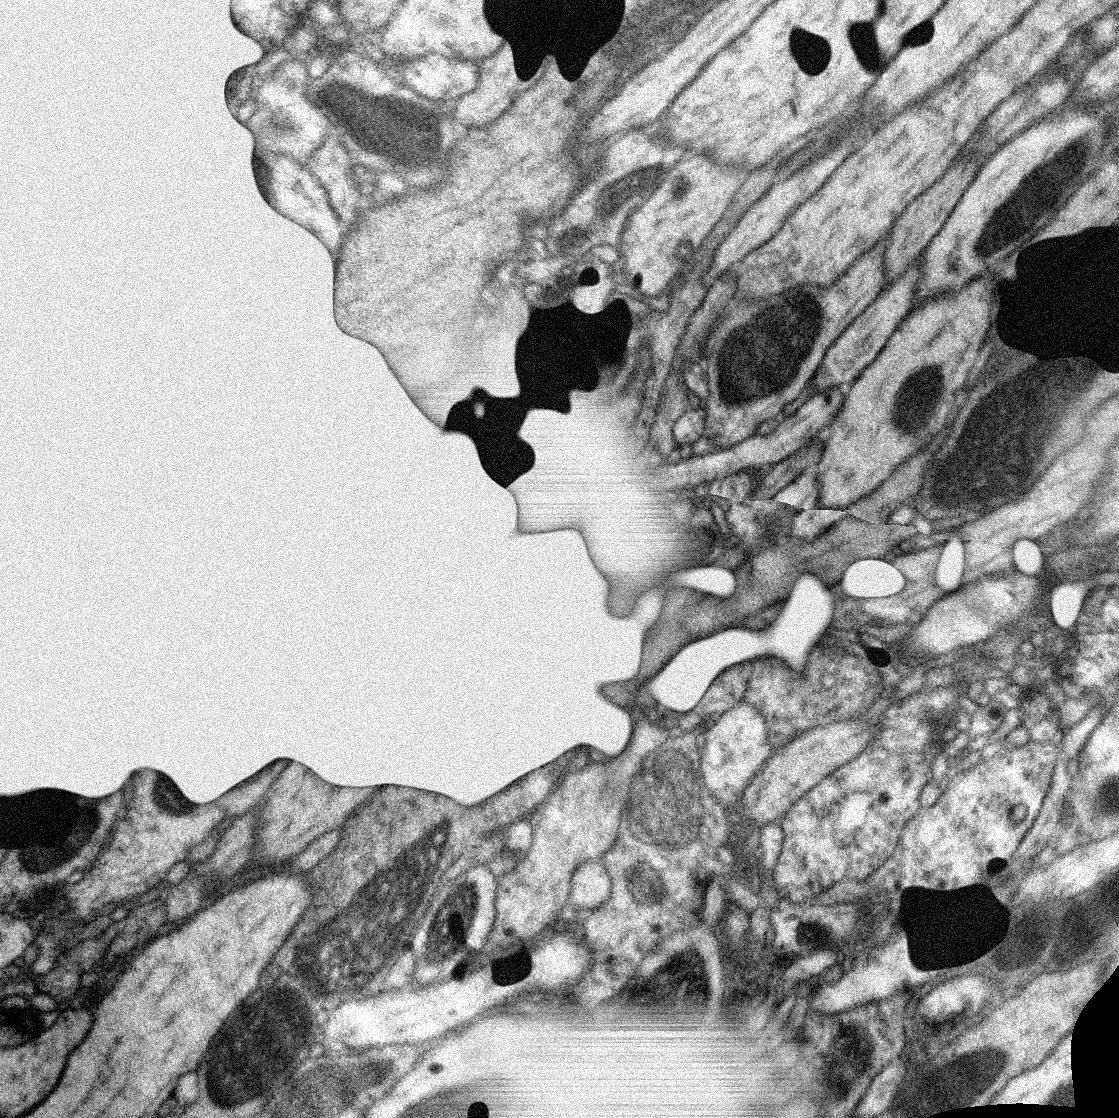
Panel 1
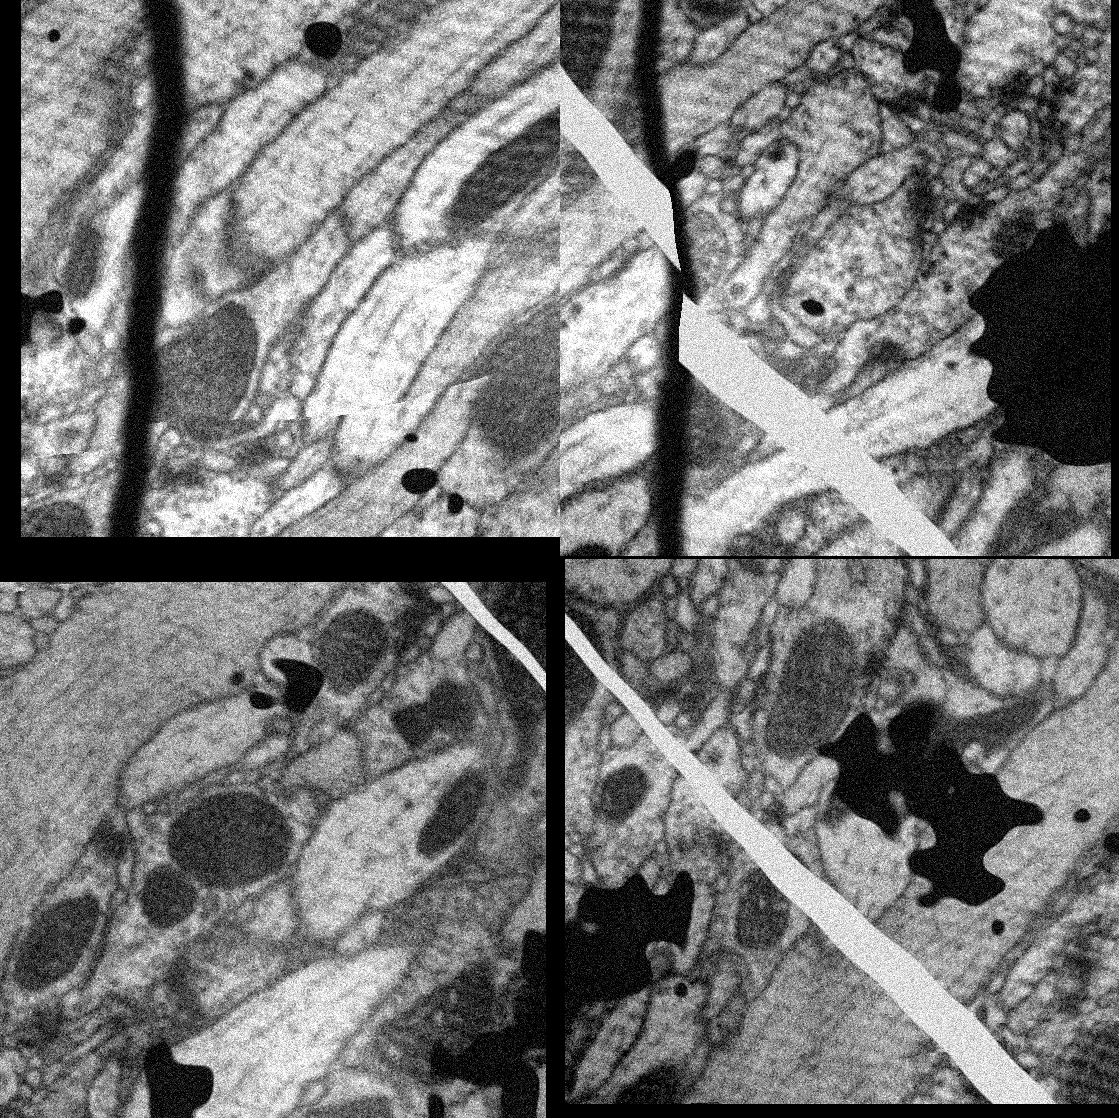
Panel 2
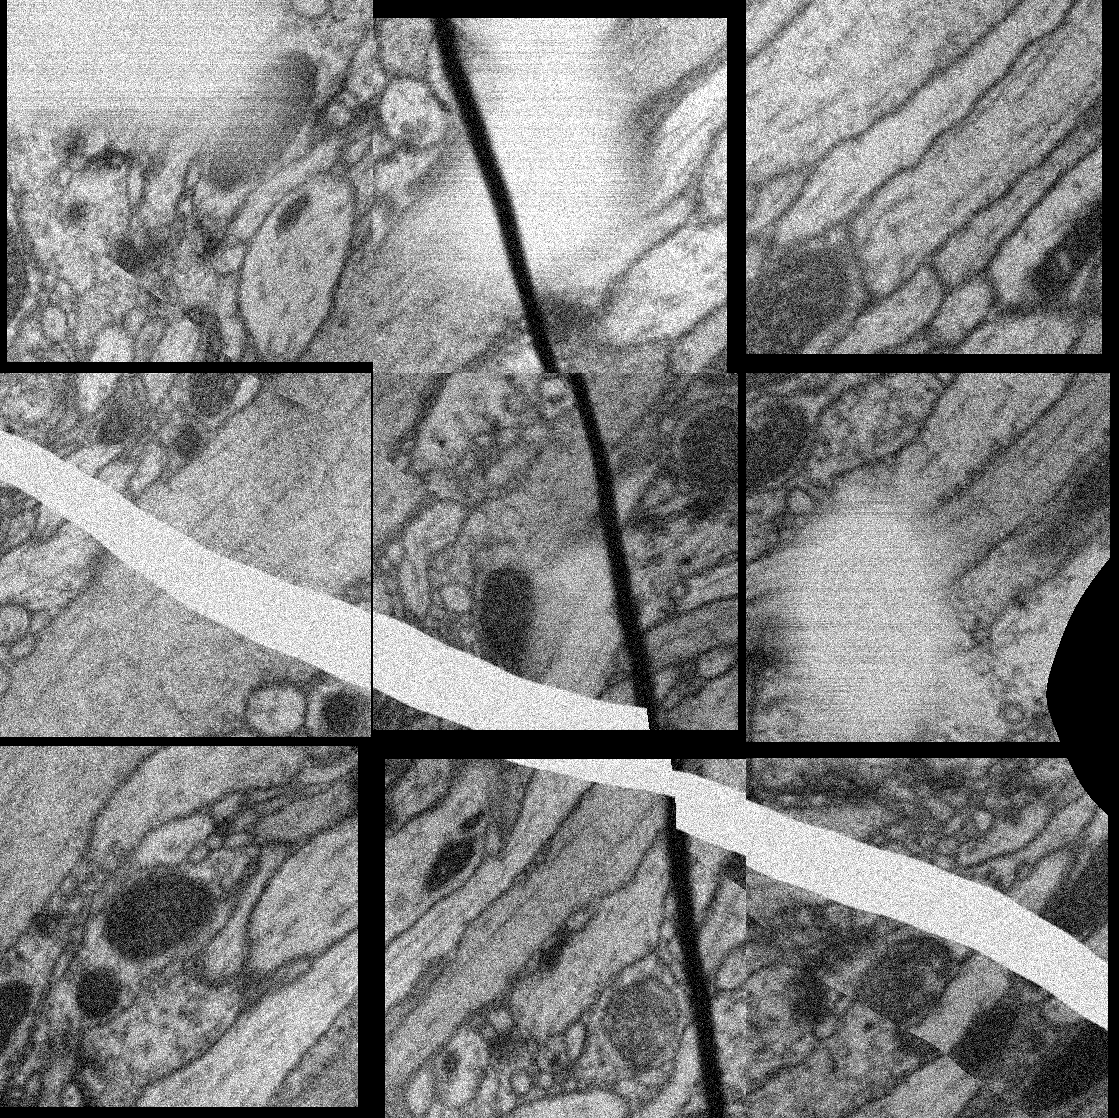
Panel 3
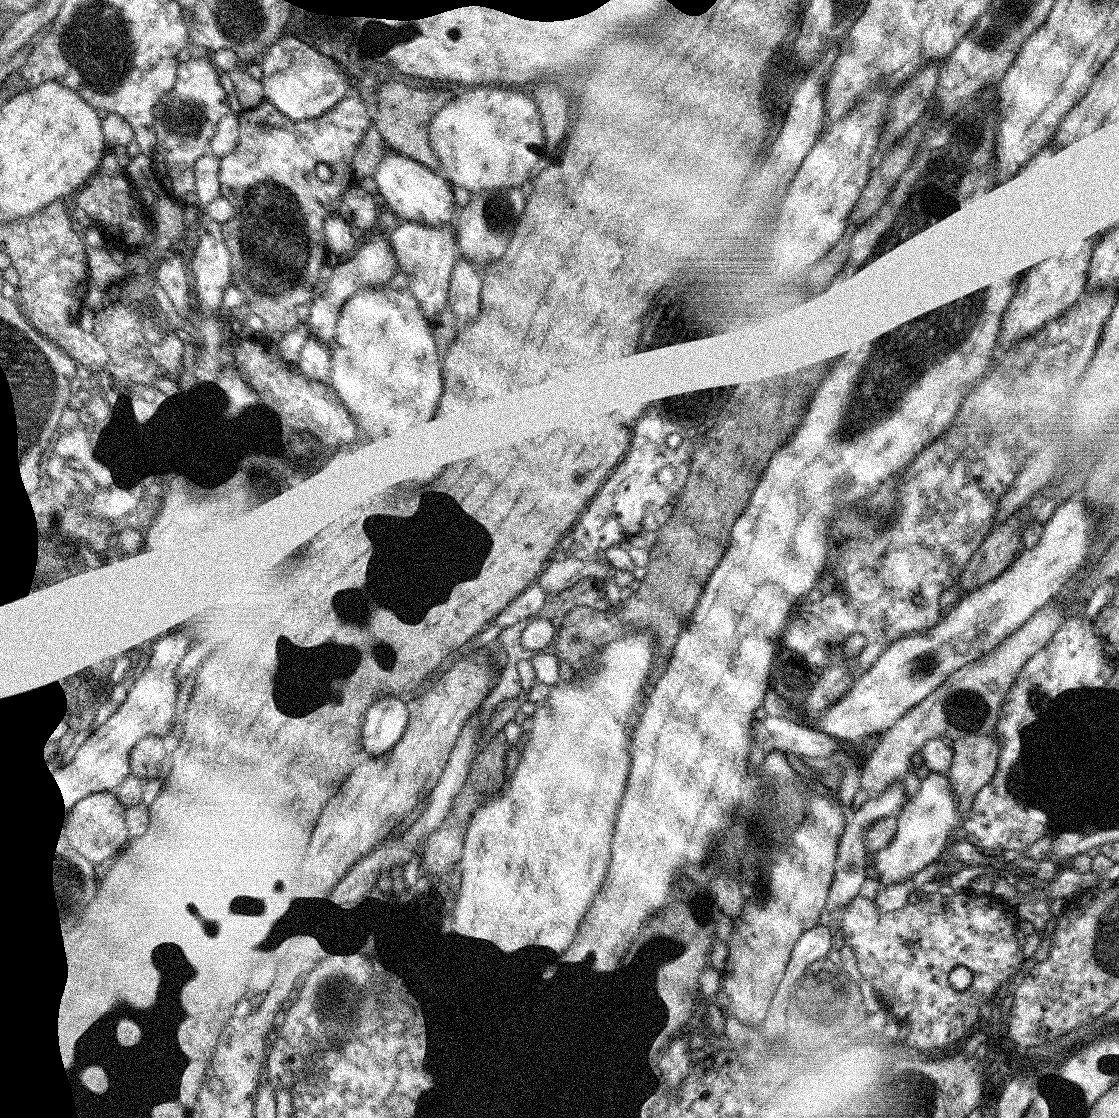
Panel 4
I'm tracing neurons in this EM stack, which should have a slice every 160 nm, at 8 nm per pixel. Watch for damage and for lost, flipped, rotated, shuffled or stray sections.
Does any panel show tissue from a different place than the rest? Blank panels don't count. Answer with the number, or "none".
none

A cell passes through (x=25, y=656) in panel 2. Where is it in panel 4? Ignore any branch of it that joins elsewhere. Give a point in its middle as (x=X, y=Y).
(x=96, y=827)

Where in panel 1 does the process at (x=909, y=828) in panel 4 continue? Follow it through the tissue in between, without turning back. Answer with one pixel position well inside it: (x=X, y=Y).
(x=737, y=749)

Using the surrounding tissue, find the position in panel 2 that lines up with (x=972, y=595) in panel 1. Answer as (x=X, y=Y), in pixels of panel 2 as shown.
(x=968, y=45)

